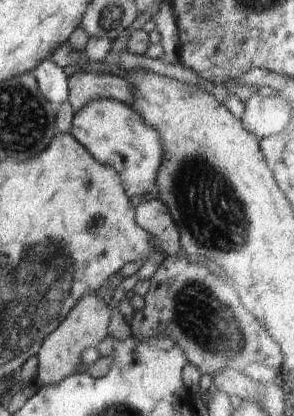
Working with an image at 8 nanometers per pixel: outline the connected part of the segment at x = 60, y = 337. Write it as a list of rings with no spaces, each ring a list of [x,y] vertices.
[[[97,291],[89,292],[77,300],[59,327],[46,337],[39,348],[36,376],[41,381],[41,385],[58,384],[65,376],[75,373],[75,365],[80,363],[81,352],[95,347],[99,341],[109,335],[107,327],[109,327],[111,314],[111,306],[97,295]]]

